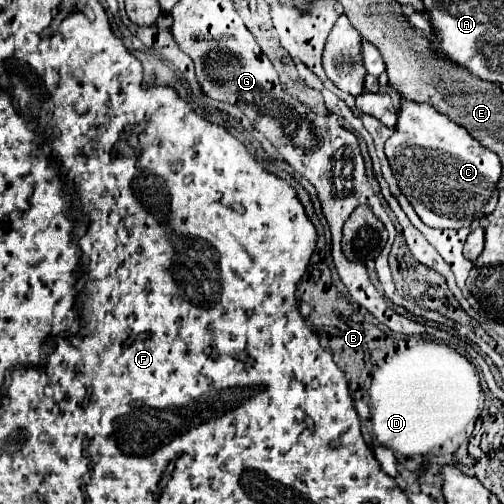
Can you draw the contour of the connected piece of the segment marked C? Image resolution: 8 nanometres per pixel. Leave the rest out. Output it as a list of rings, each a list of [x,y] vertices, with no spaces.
[[[402,99],[396,129],[386,141],[386,157],[400,191],[428,227],[460,229],[474,219],[484,221],[496,207],[496,183],[502,173],[498,157],[430,105]]]

